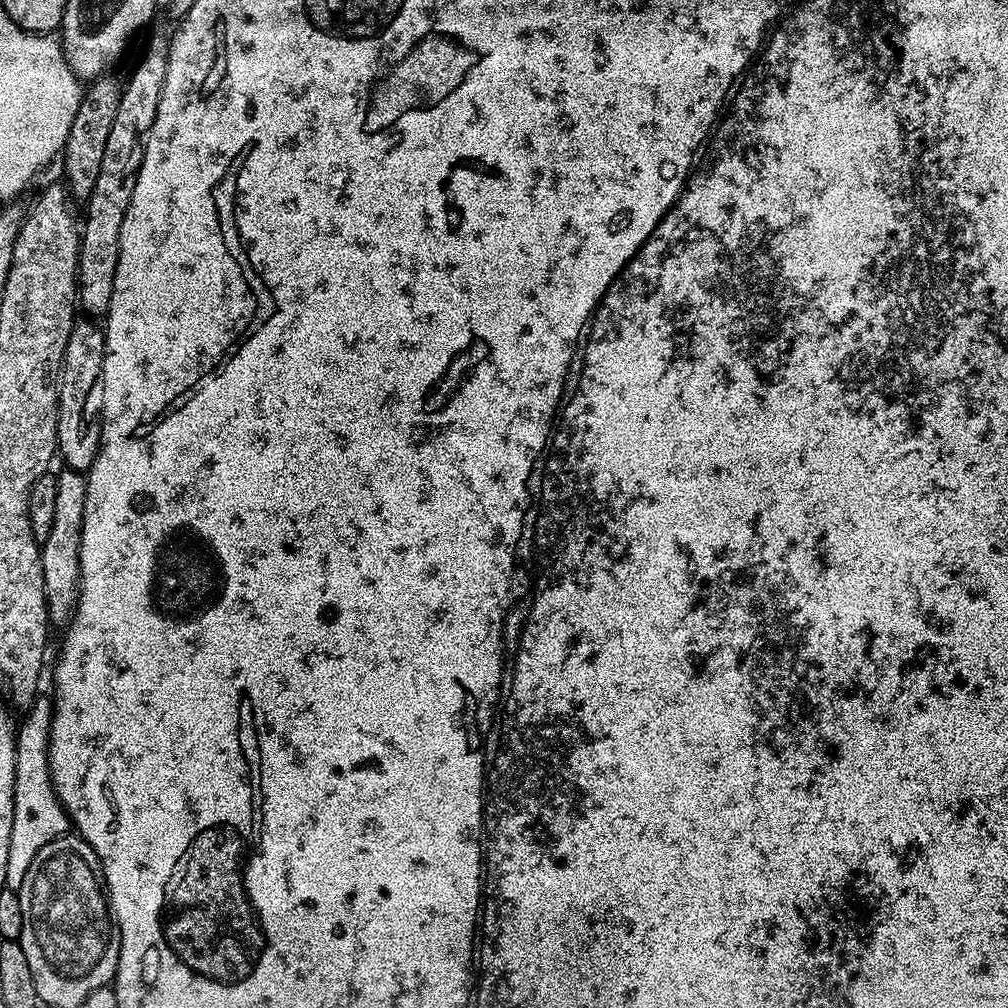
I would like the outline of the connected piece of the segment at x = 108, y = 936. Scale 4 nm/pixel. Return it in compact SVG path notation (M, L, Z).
M57 834L42 842L42 846L38 846L38 850L26 858L26 866L22 866L22 874L18 874L14 895L18 906L15 942L18 954L22 954L26 982L30 982L30 990L37 1001L45 1000L48 1004L67 1006L85 990L97 987L107 977L108 967L112 965L114 936L100 899L96 867L82 842L78 842L71 834Z

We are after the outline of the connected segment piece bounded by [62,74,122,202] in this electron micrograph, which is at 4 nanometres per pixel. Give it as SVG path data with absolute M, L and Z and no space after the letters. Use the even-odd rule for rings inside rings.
M105 74L83 89L78 106L78 114L74 114L74 122L70 122L70 134L64 143L62 161L64 160L63 183L66 185L71 199L76 202L87 201L98 182L98 174L102 170L102 154L106 154L106 142L110 142L110 130L114 127L114 118L118 110L121 81L111 80Z

